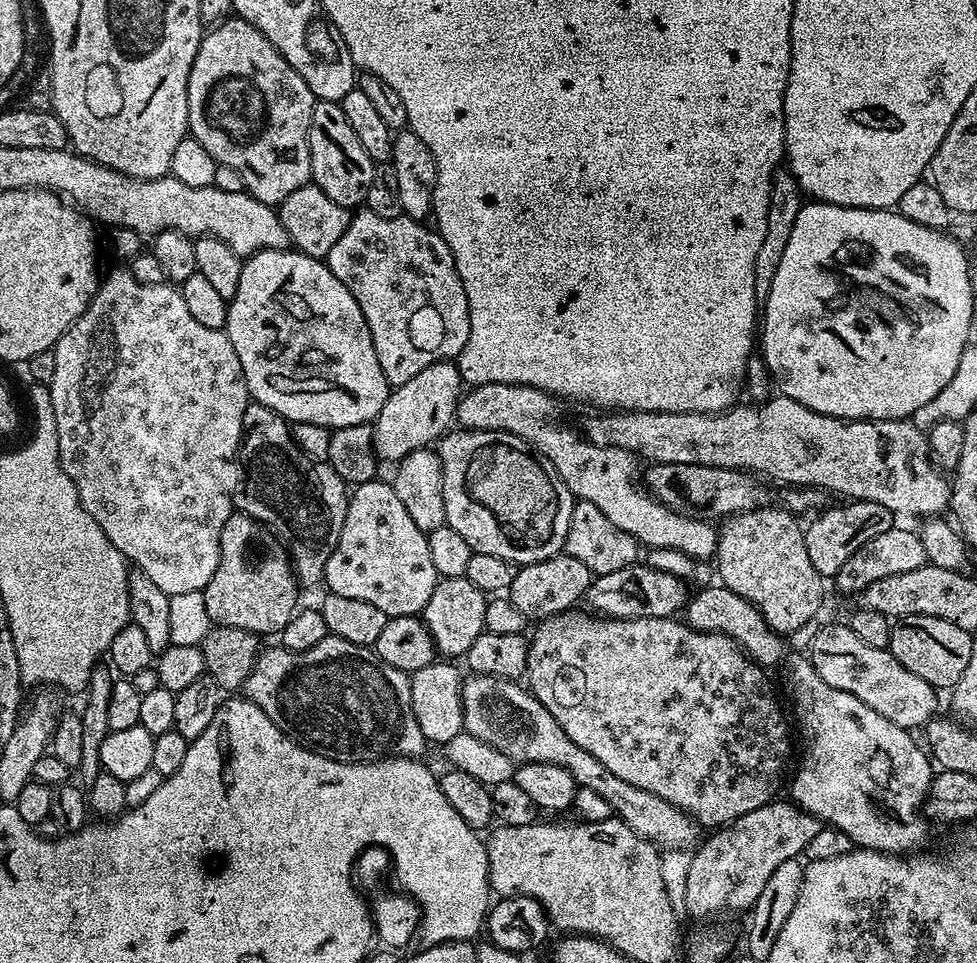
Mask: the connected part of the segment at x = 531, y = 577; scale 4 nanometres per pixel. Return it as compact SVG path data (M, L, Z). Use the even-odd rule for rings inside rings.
M561 554L554 558L546 558L542 562L525 564L517 567L514 574L514 582L506 590L507 598L522 610L522 614L530 622L549 620L557 616L559 612L567 612L575 609L576 604L585 599L588 594L588 587L593 582L592 572L578 558L567 554Z

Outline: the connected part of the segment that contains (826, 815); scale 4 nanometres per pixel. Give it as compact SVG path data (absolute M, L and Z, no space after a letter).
M807 655L791 656L787 657L786 665L789 668L788 680L792 683L792 704L796 707L800 732L808 743L808 749L800 760L800 769L792 780L791 803L842 830L857 848L873 848L875 852L889 854L912 854L923 849L920 847L928 836L930 824L922 815L922 809L934 779L934 764L929 753L912 741L913 733L909 729L890 722L890 718L882 718L882 714L878 714L878 710L870 710L862 698L854 698L854 694L846 694L846 690L826 686L826 682L822 682L812 669L812 661Z

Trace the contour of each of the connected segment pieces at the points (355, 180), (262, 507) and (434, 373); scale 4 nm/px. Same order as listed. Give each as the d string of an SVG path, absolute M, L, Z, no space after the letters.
M317 100L310 114L308 145L312 167L311 183L318 185L342 207L349 210L359 209L367 201L376 164L370 154L366 154L362 142L358 142L358 134L354 134L340 103L335 100Z
M249 402L244 411L244 426L246 429L242 437L242 496L244 492L244 501L242 501L241 504L239 501L239 511L243 512L245 516L253 516L254 519L261 522L269 522L268 520L272 520L273 525L271 524L271 527L273 529L280 528L280 533L278 532L279 539L287 542L286 547L288 549L288 555L296 573L297 581L299 581L301 585L323 585L324 567L330 558L330 554L334 554L334 546L338 546L338 538L340 537L340 531L342 530L342 522L346 522L346 510L348 509L348 497L350 495L349 489L346 487L342 477L340 477L328 463L323 460L311 460L311 458L293 442L289 421L285 420L283 416L278 415L274 410L270 410L266 406L262 406L255 402Z
M439 360L436 364L426 366L426 370L414 374L414 378L410 378L410 382L395 385L389 391L386 402L374 421L372 447L375 448L377 457L381 461L392 460L391 462L399 462L414 450L435 445L453 427L456 408L460 404L461 395L460 369L451 360Z

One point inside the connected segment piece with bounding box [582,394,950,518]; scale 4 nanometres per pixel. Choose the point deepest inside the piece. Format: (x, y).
(887, 461)

